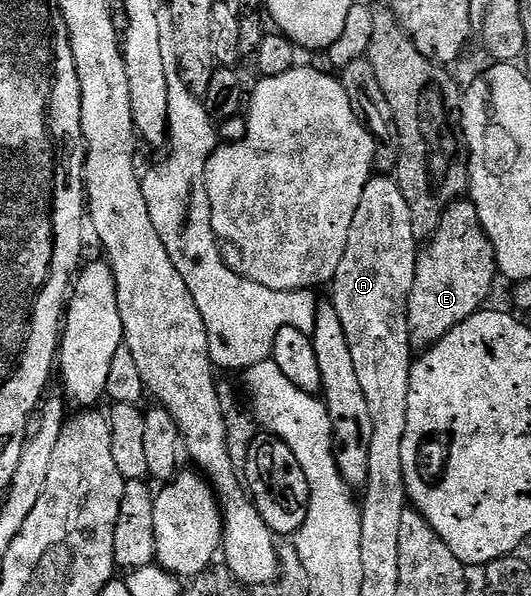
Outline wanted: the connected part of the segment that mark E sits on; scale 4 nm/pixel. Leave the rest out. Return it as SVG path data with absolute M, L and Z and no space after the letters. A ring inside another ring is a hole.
M470 200L449 204L425 246L416 260L414 288L408 298L408 336L416 348L432 346L462 320L478 313L498 279L494 248Z

